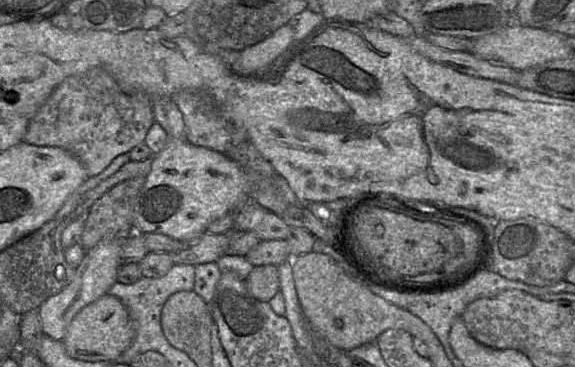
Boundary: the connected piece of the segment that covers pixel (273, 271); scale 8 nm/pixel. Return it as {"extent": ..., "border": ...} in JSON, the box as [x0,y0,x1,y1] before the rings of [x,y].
{"extent":[245,264,280,302],"border":[[[271,264],[254,266],[245,282],[248,292],[254,298],[269,302],[280,291],[278,266]]]}

